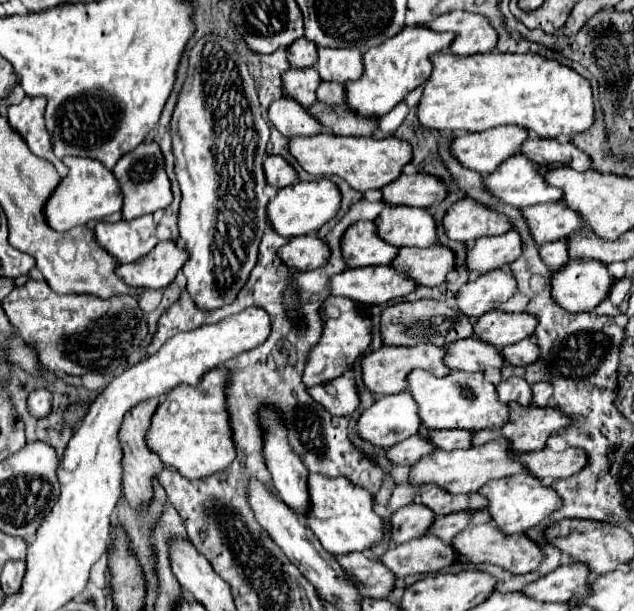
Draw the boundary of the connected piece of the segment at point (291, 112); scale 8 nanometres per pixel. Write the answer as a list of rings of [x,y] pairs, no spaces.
[[[280,97],[274,103],[270,103],[268,119],[288,139],[296,135],[314,135],[318,131],[324,131],[320,123],[314,123],[314,119],[306,115],[306,109],[300,103],[294,103],[286,97]]]

